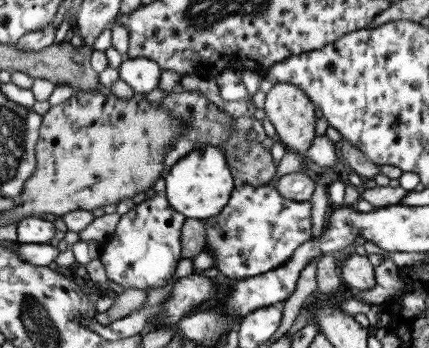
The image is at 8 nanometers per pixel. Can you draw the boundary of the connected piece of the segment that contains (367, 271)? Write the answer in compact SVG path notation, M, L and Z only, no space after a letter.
M356 252L346 255L339 272L346 285L358 290L367 290L373 287L377 275L376 269L369 262L367 255L363 256Z

